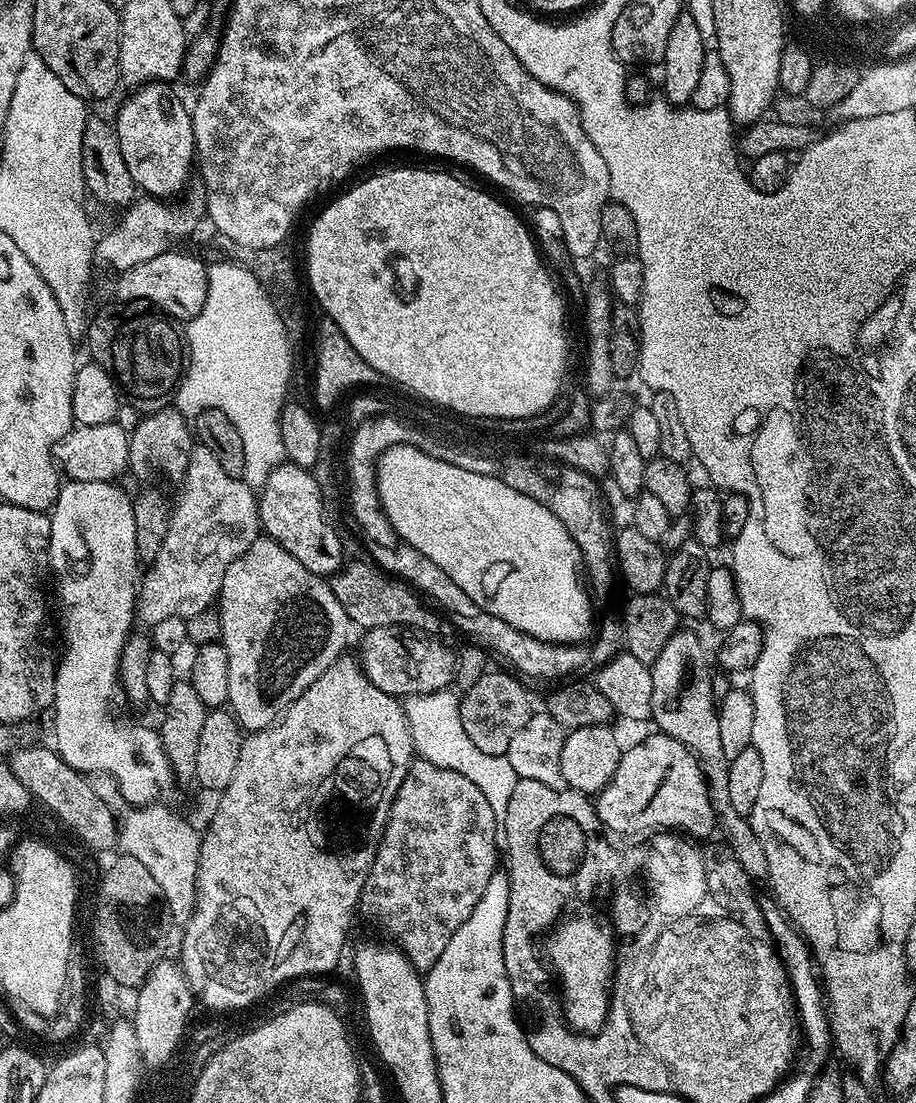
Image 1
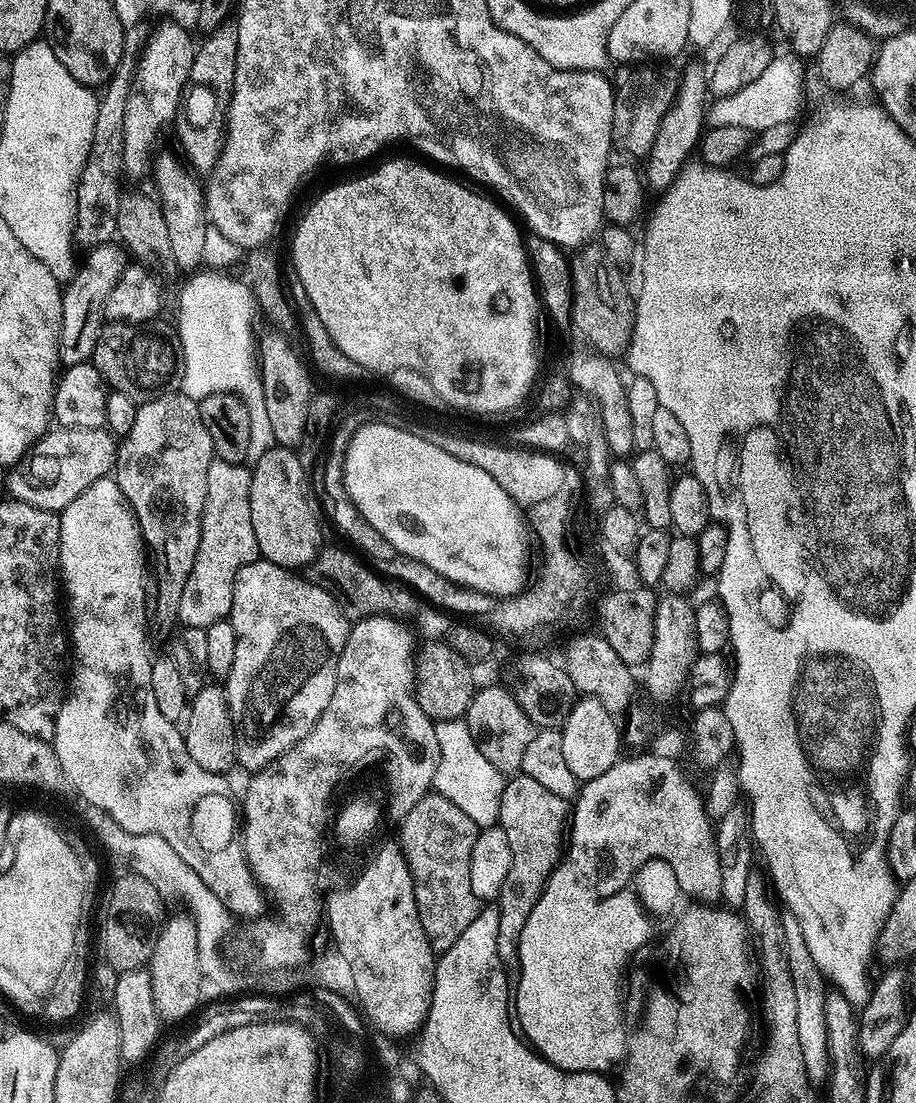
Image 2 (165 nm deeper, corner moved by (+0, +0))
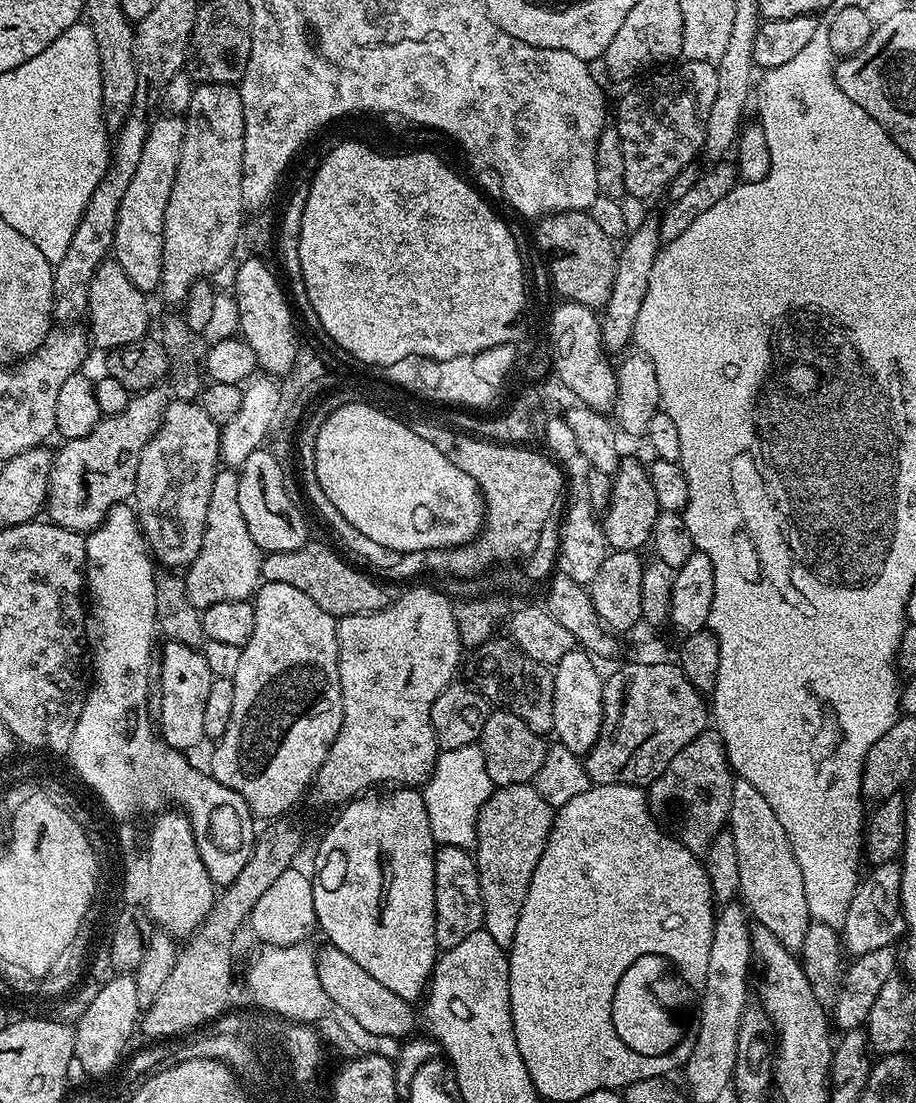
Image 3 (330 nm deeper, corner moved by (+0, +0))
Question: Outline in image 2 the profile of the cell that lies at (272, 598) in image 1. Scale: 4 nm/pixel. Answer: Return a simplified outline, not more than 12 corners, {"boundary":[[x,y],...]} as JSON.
{"boundary":[[263,558],[238,570],[236,763],[315,730],[350,622]]}

